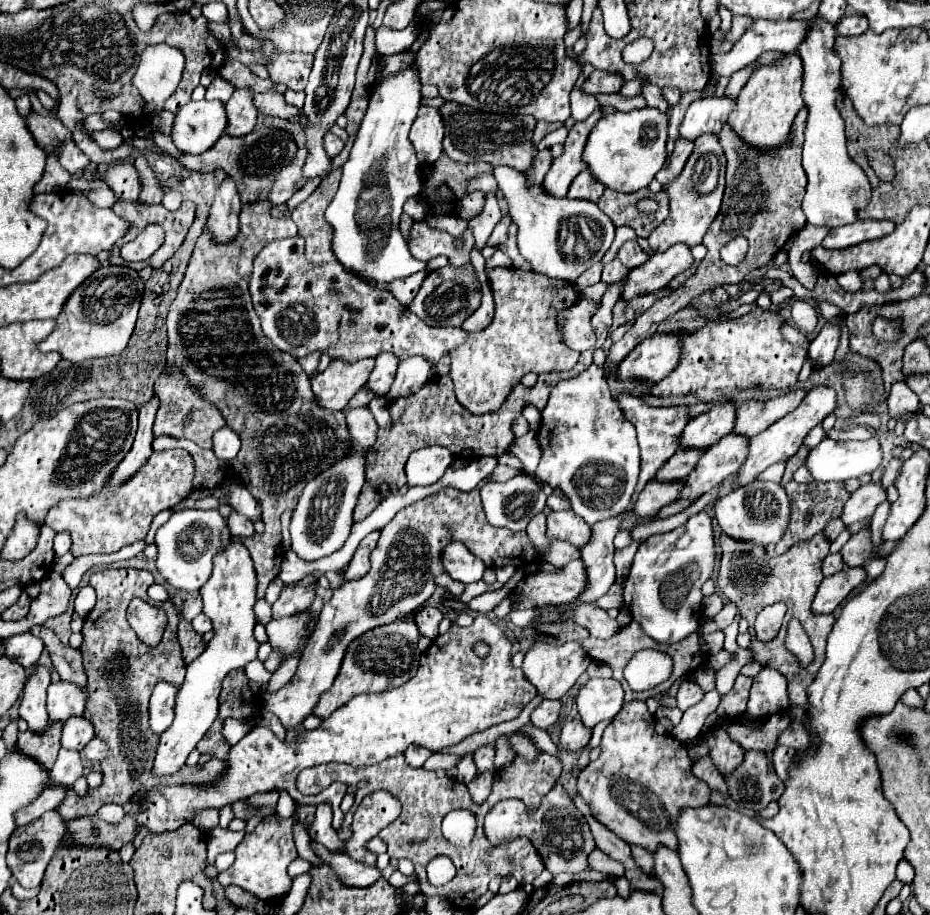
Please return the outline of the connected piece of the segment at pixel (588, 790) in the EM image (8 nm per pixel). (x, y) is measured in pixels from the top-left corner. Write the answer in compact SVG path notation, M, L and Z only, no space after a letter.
M633 701L629 705L623 705L623 709L617 713L615 721L605 729L601 739L601 757L597 761L591 761L579 775L577 781L577 793L583 795L587 805L591 807L595 819L603 823L609 831L613 831L619 839L623 839L629 845L639 845L647 849L649 853L655 853L661 845L667 849L677 851L677 835L675 825L683 809L687 807L705 807L709 805L709 787L707 783L699 781L689 769L691 759L687 755L685 745L681 745L677 739L669 739L667 735L655 735L655 719L647 711L647 705L643 701Z

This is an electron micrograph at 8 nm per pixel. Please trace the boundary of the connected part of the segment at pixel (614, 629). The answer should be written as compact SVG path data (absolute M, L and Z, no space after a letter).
M581 605L581 609L577 609L577 617L573 617L573 619L579 625L585 625L589 629L591 637L597 637L597 639L611 639L621 629L619 621L611 619L597 605Z

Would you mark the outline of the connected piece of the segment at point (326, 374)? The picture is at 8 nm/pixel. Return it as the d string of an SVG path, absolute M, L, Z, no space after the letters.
M363 359L353 365L345 365L345 361L331 361L321 375L311 379L317 405L323 409L341 411L349 399L363 389L373 365L375 359Z

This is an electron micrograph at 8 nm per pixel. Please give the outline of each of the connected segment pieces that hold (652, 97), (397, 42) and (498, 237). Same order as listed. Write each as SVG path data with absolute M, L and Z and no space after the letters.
M647 83L647 85L643 85L641 93L643 93L643 97L647 99L647 106L655 107L655 109L659 109L659 111L663 111L663 113L669 109L669 105L667 105L667 101L663 99L663 95L661 95L661 89L659 89L659 87L655 87L655 85L649 85L649 83Z
M415 19L408 25L406 31L393 31L385 25L381 25L375 33L375 47L379 55L395 55L408 49L418 38L421 28Z
M502 218L500 222L494 228L491 236L489 237L486 246L497 246L499 243L503 243L507 239L507 229L511 225L511 218Z

